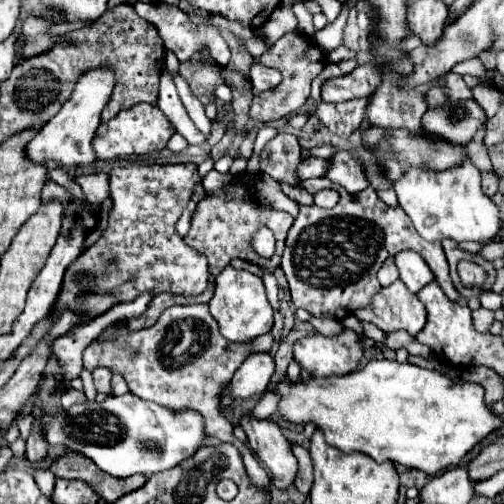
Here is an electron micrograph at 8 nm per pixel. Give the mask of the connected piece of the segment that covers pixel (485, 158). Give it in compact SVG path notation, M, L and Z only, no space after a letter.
M486 123L483 127L479 128L473 139L466 145L466 149L469 158L481 172L495 173L487 149L483 143L485 133Z

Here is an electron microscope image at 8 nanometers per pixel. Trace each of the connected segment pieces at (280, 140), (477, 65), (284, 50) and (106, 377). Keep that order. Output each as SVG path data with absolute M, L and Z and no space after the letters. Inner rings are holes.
M277 133L261 151L261 171L269 173L275 181L297 185L295 165L301 161L301 145L293 133Z
M475 57L475 59L467 59L467 61L459 63L459 65L455 65L451 71L459 73L459 75L475 75L475 77L479 77L483 67L481 67L481 61Z
M291 31L287 35L283 35L265 55L261 55L257 59L259 63L267 65L267 67L275 67L281 71L283 81L269 91L259 93L257 97L253 97L249 115L257 121L271 121L271 119L281 119L291 115L291 111L297 111L307 99L309 99L309 91L311 91L311 83L313 79L323 71L325 67L325 55L321 49L317 49L317 45L313 45L303 33L299 31Z
M95 367L93 369L93 383L95 383L95 389L99 391L99 393L107 393L107 395L111 395L111 375L113 373L109 373L109 369L105 369L105 367Z

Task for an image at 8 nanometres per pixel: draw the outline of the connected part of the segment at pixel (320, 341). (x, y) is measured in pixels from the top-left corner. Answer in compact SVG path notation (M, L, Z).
M351 329L343 331L339 337L307 335L293 345L293 359L313 377L347 375L357 367L361 357L363 345Z

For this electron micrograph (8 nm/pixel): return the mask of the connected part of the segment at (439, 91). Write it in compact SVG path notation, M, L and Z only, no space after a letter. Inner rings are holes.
M431 85L429 91L425 93L425 101L427 101L429 109L433 109L433 107L439 107L439 105L449 103L449 97L445 95L443 87L439 87L439 85Z

